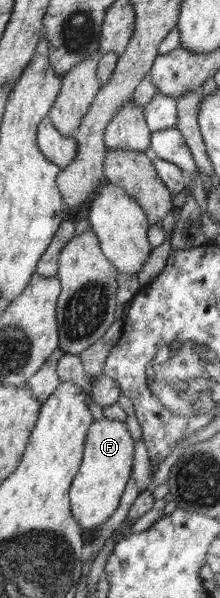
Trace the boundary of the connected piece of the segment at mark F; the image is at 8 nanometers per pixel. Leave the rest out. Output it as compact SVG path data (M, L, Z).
M104 417L89 426L84 449L83 461L71 482L70 510L83 530L93 530L105 523L119 505L134 462L134 440L125 422Z

